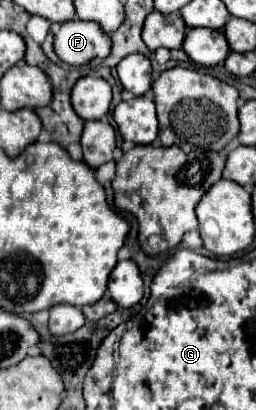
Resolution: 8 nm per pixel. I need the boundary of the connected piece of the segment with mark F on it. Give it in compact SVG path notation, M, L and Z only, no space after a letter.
M70 20L54 34L54 50L70 66L82 66L110 54L110 36L98 22Z

